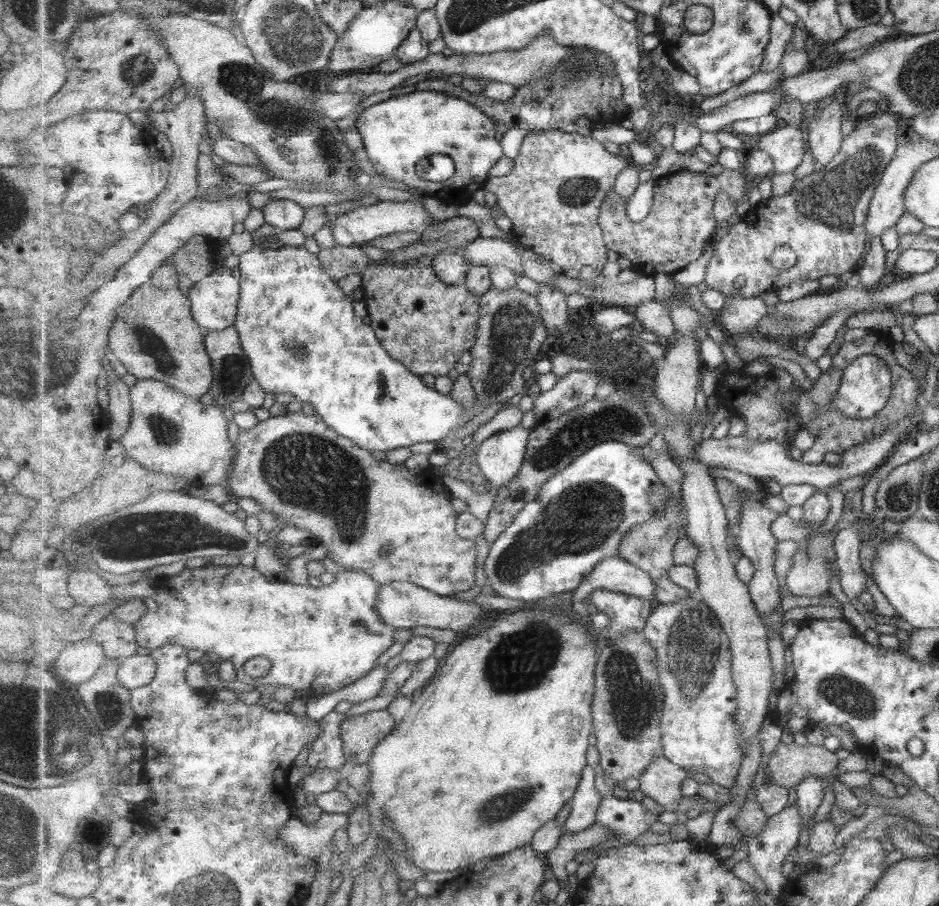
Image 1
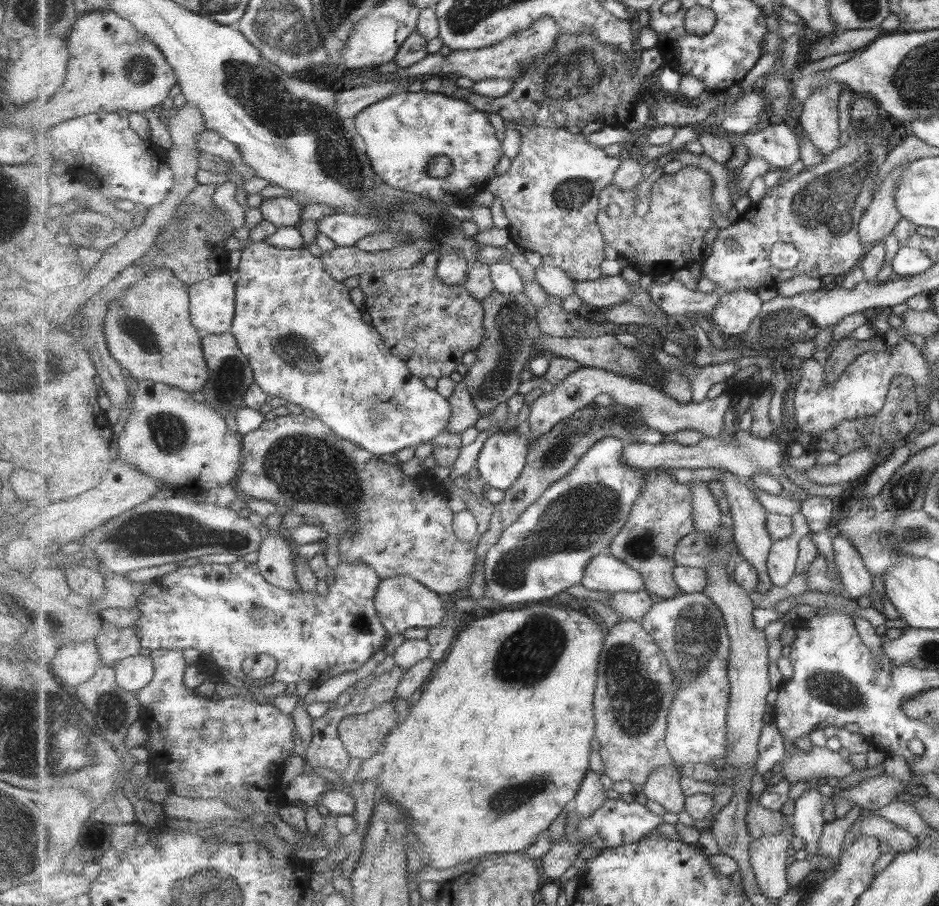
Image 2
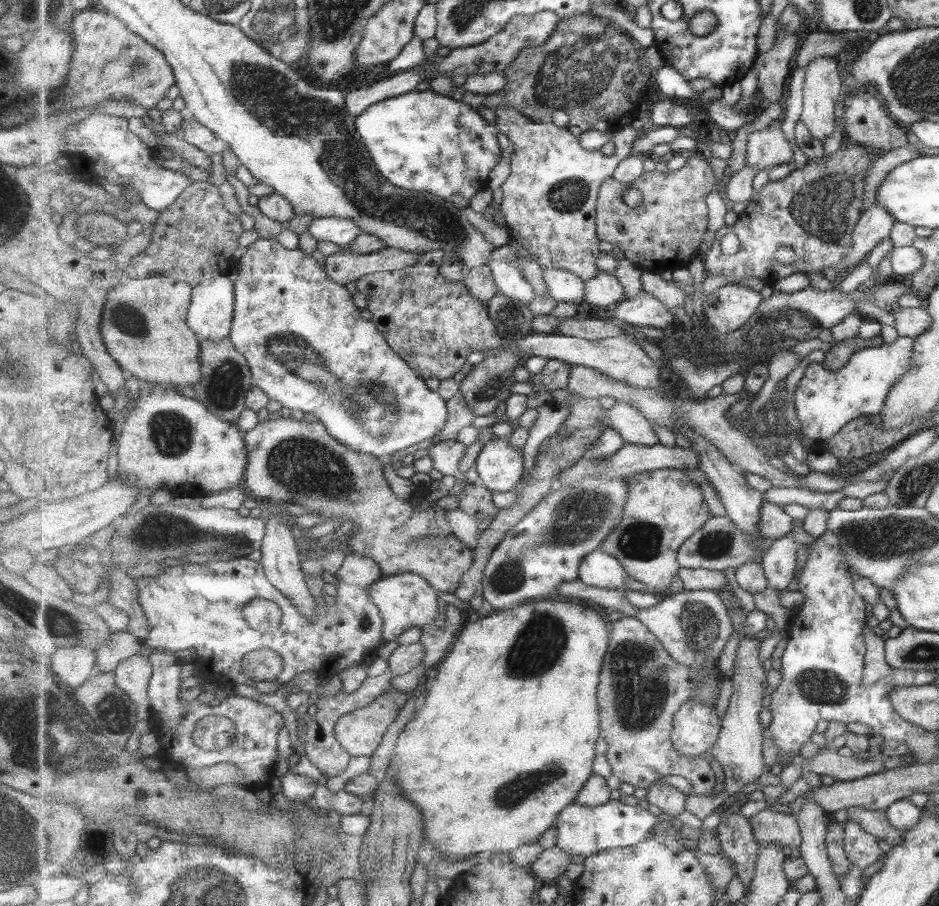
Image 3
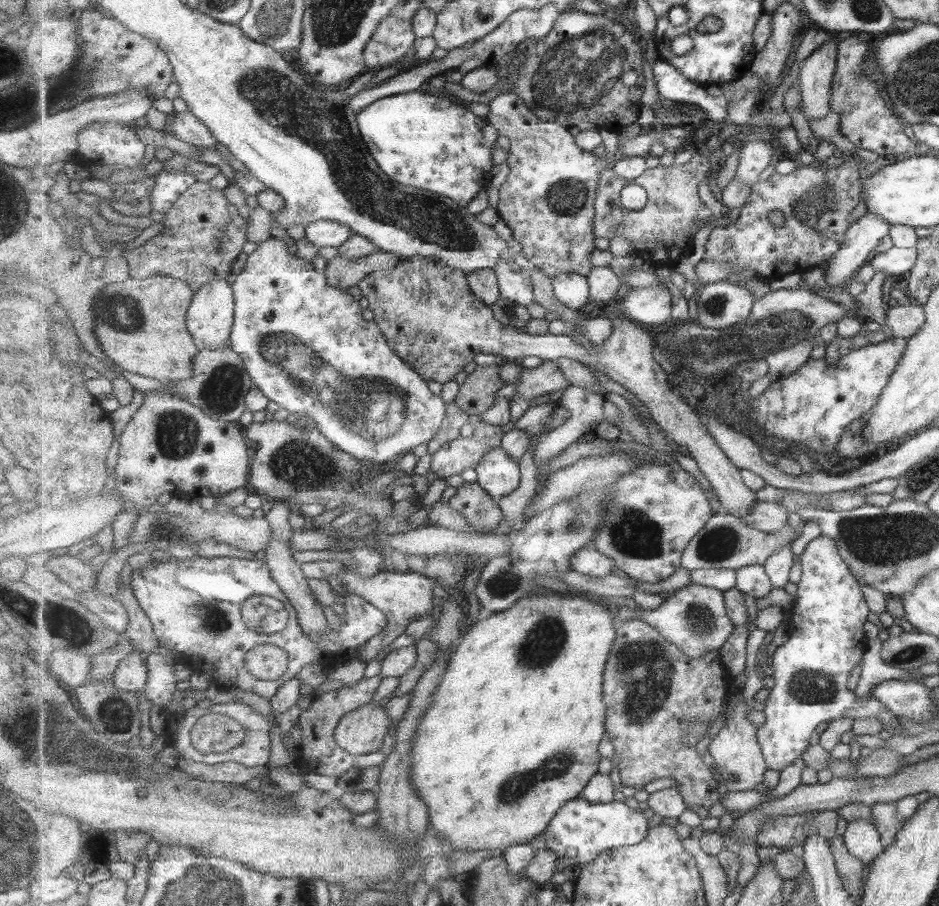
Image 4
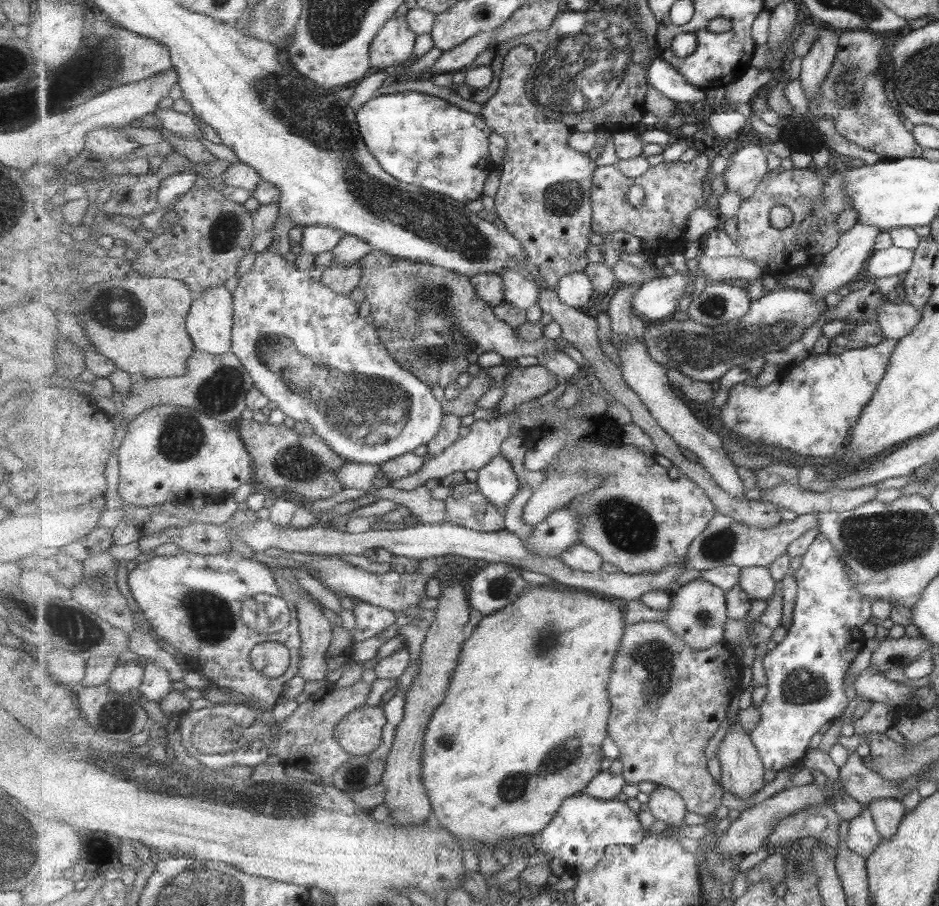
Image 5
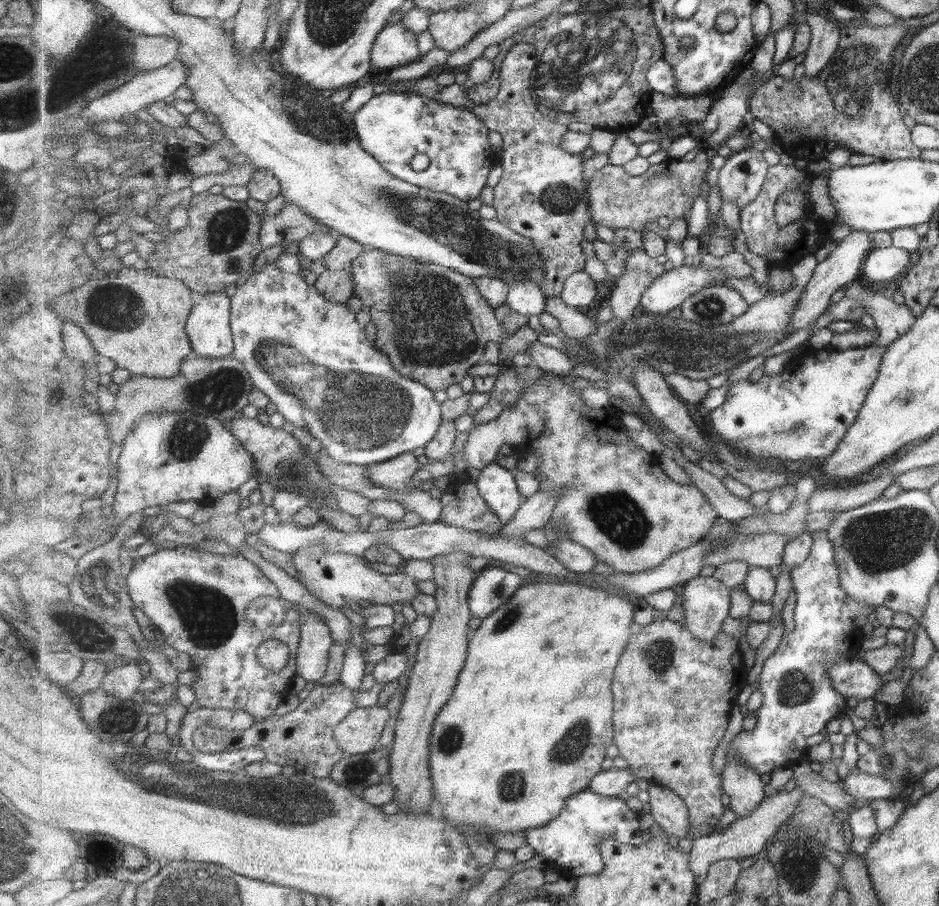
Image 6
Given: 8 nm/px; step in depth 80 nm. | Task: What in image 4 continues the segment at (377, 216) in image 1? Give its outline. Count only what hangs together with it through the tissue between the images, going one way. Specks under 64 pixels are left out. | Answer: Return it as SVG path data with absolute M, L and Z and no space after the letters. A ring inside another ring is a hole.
M319 220L305 228L305 236L317 248L327 248L327 246L339 248L353 234L348 226L333 220Z

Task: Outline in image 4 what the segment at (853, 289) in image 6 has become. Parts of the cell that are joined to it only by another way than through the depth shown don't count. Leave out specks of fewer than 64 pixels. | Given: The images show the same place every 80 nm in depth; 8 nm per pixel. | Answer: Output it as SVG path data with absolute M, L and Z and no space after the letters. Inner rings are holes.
M911 302L906 305L890 306L884 314L884 323L895 338L912 337L923 324L922 305Z

